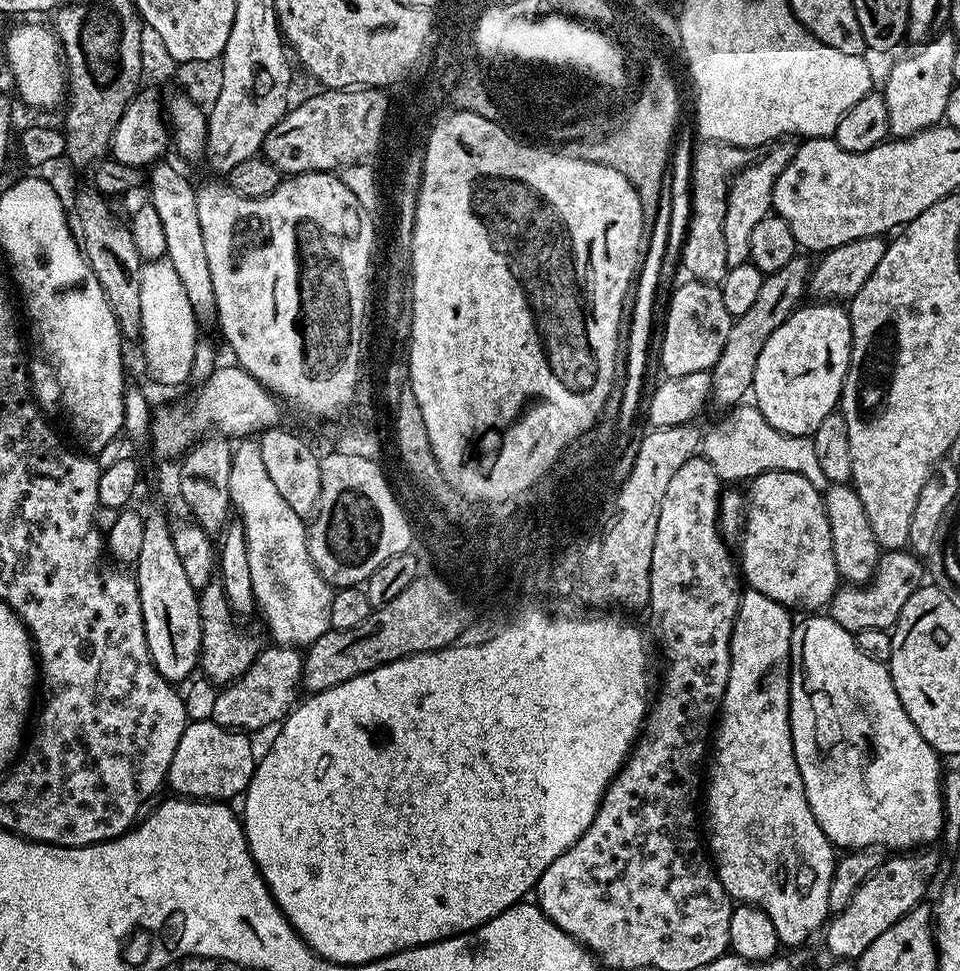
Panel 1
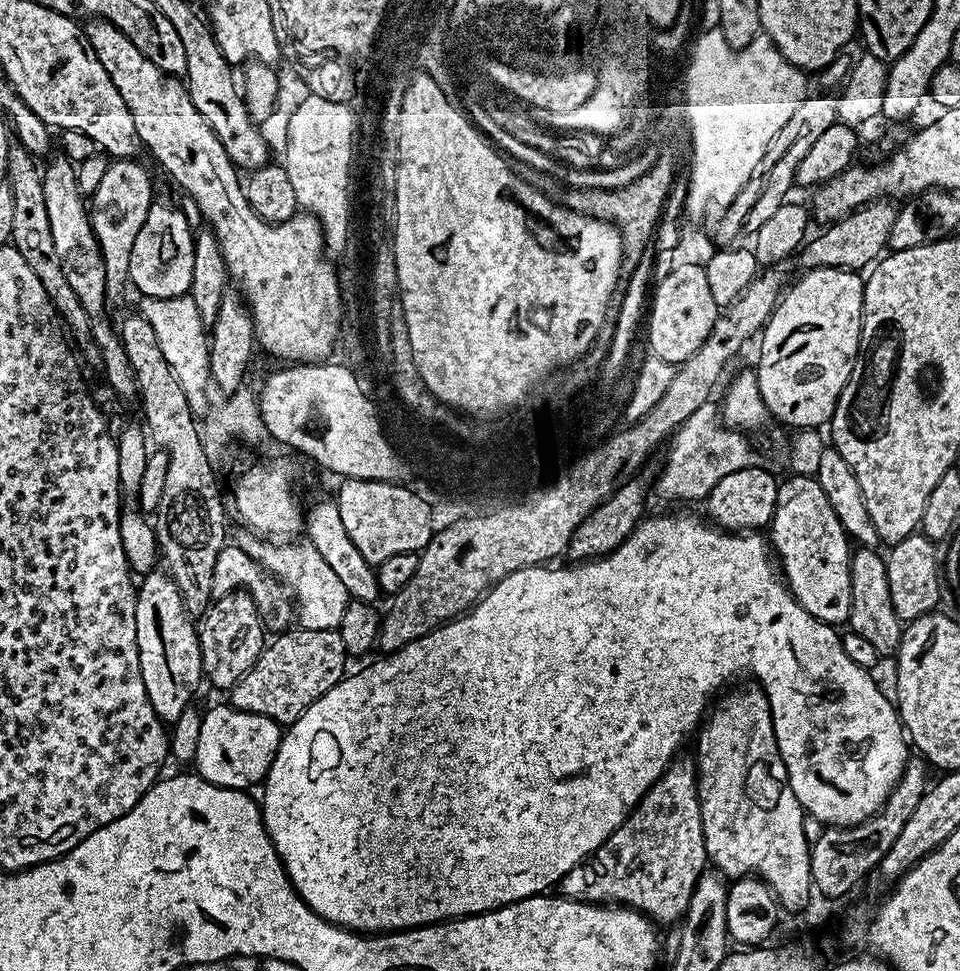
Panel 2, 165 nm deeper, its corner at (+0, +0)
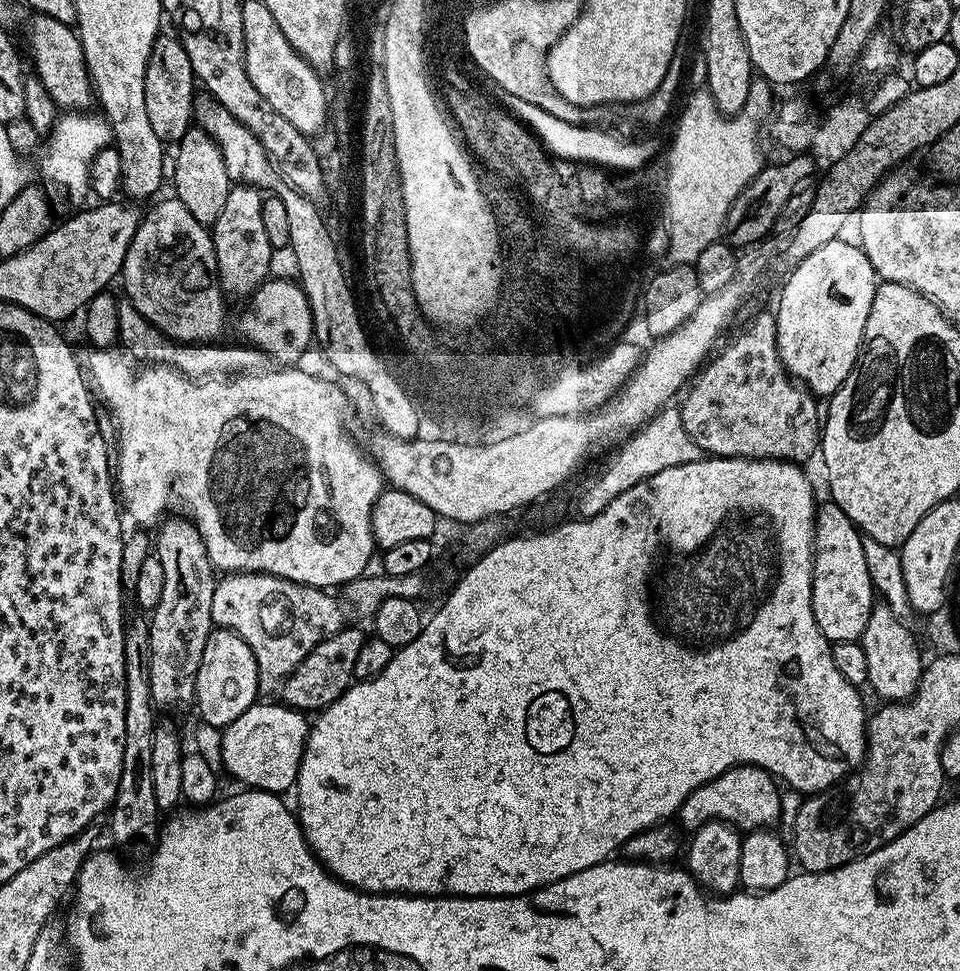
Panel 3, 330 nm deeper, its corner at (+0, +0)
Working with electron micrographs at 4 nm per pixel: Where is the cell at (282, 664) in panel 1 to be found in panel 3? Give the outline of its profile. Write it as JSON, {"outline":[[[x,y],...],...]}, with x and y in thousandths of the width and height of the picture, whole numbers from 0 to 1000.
{"outline":[[[359,645],[352,653],[327,665],[323,675],[297,698],[294,710],[295,724],[302,729],[311,729],[318,735],[325,735],[350,722],[369,703],[369,682],[377,670],[380,658],[381,651],[377,648]]]}

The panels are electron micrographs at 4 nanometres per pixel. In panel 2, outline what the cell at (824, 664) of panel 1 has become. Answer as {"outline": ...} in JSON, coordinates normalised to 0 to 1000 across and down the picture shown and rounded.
{"outline":[[[704,527],[701,531],[678,531],[668,536],[667,541],[632,573],[600,579],[597,585],[575,585],[579,583],[545,585],[523,595],[500,615],[495,625],[484,630],[483,633],[468,639],[460,646],[419,665],[410,673],[397,675],[395,677],[397,680],[381,685],[376,692],[371,692],[368,696],[367,693],[359,695],[357,700],[350,703],[344,711],[340,711],[340,715],[335,715],[335,719],[331,719],[324,725],[305,746],[299,747],[298,753],[292,760],[290,777],[285,777],[285,785],[281,789],[279,798],[273,804],[273,813],[275,812],[273,835],[277,855],[281,859],[283,869],[288,873],[290,884],[296,890],[296,895],[306,917],[315,925],[315,929],[319,929],[319,933],[323,933],[323,937],[327,937],[327,941],[340,945],[351,956],[363,957],[364,960],[399,962],[419,960],[423,956],[442,956],[445,952],[456,952],[464,947],[478,947],[480,943],[497,943],[503,939],[514,939],[516,935],[526,935],[529,931],[538,931],[542,927],[578,916],[588,901],[616,882],[619,875],[623,875],[623,871],[627,871],[627,867],[631,867],[631,863],[635,863],[635,859],[640,859],[640,855],[644,855],[644,851],[648,851],[648,847],[661,834],[663,827],[675,817],[681,805],[685,805],[685,801],[696,792],[696,788],[709,773],[707,770],[711,768],[713,761],[721,753],[722,757],[730,749],[747,714],[755,706],[761,705],[764,703],[761,700],[766,696],[773,695],[774,692],[780,692],[783,695],[780,697],[785,698],[786,703],[791,704],[800,716],[806,744],[806,756],[810,764],[813,780],[821,794],[823,814],[827,814],[827,822],[831,822],[839,837],[845,843],[847,840],[848,843],[855,844],[855,850],[858,851],[888,853],[891,849],[896,849],[916,836],[918,830],[923,826],[923,822],[931,814],[933,806],[938,804],[939,797],[942,796],[942,790],[948,782],[948,766],[944,761],[942,748],[938,745],[938,735],[933,731],[932,724],[926,718],[925,721],[921,718],[920,711],[913,705],[913,700],[908,697],[909,693],[905,689],[885,682],[885,678],[881,678],[876,652],[868,644],[858,643],[852,636],[848,636],[825,615],[825,610],[806,580],[805,565],[797,553],[795,556],[786,547],[754,547],[747,542],[733,544],[732,538],[717,527]]]}

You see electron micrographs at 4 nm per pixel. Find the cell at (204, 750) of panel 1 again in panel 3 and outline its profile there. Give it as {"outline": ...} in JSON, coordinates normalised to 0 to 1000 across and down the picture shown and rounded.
{"outline":[[[295,723],[261,725],[256,735],[248,735],[244,744],[231,751],[232,794],[263,814],[296,818],[299,812],[300,815],[307,813],[322,749],[322,738],[311,729],[302,729]]]}

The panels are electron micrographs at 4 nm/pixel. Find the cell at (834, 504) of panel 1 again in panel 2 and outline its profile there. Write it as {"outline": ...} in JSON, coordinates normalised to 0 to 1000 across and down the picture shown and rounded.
{"outline":[[[893,563],[885,573],[885,632],[882,646],[890,653],[898,653],[906,665],[910,665],[914,677],[932,677],[938,668],[940,641],[931,628],[931,620],[927,616],[927,595],[925,579],[910,564]]]}

